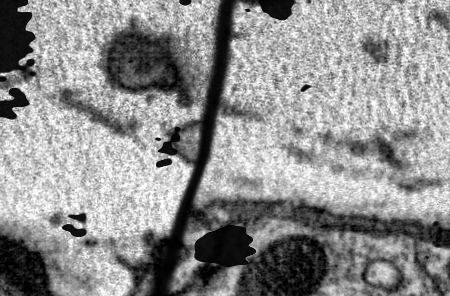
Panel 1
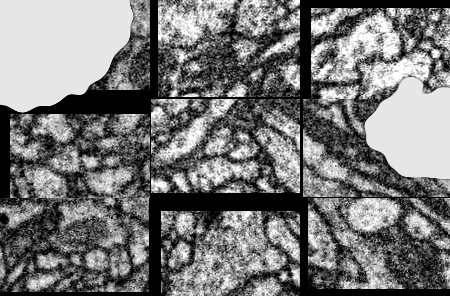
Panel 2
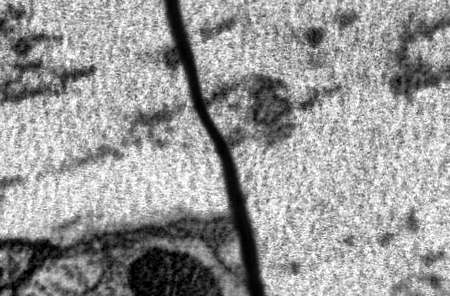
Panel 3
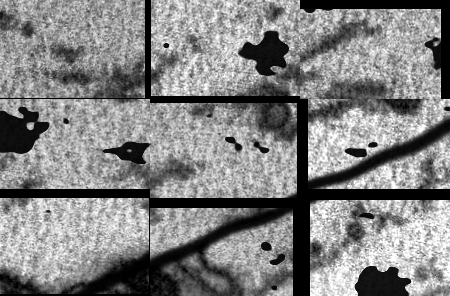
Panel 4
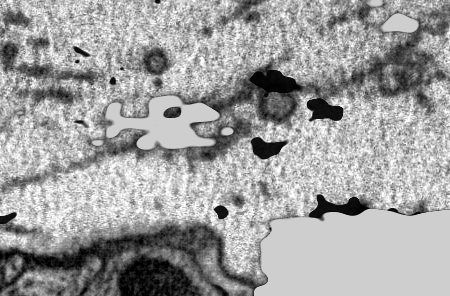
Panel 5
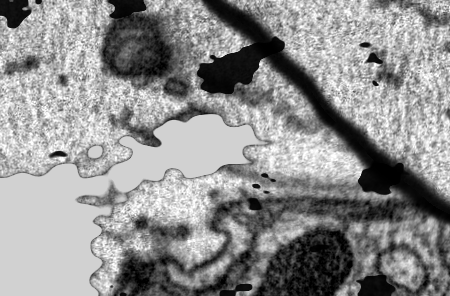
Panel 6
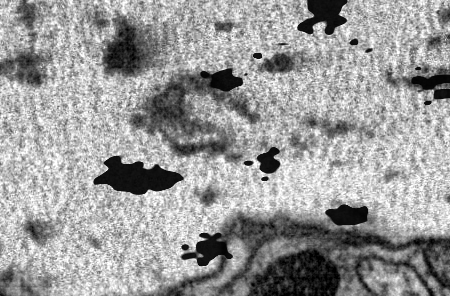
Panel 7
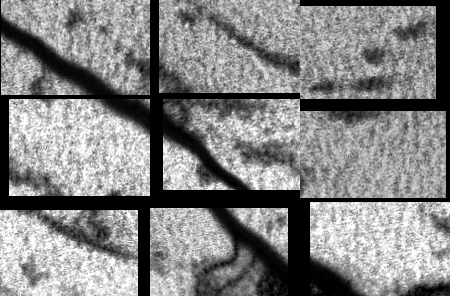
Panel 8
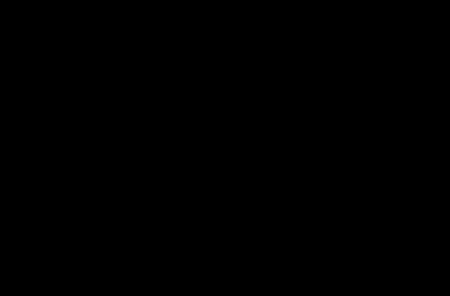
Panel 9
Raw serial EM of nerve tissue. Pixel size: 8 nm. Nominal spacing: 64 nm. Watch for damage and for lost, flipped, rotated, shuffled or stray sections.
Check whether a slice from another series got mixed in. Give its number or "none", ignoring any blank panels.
2

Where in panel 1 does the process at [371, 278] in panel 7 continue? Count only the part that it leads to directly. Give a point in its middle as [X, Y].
[382, 274]

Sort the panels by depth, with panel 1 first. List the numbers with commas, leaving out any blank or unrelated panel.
1, 6, 7, 3, 5, 8, 4

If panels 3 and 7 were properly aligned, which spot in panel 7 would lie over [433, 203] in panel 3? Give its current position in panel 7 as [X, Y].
[7, 200]

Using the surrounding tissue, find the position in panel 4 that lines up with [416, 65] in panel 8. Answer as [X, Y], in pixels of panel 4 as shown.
[11, 60]

